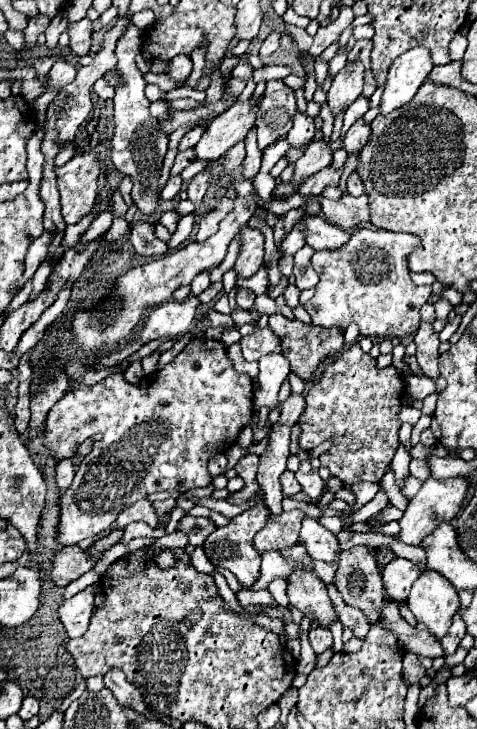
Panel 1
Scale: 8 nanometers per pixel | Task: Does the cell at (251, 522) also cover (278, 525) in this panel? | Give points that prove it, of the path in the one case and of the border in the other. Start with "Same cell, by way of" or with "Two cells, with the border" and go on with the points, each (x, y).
Two cells, with the border (261, 555), (254, 546), (254, 538), (256, 537), (256, 534), (262, 528), (264, 528), (267, 514)

